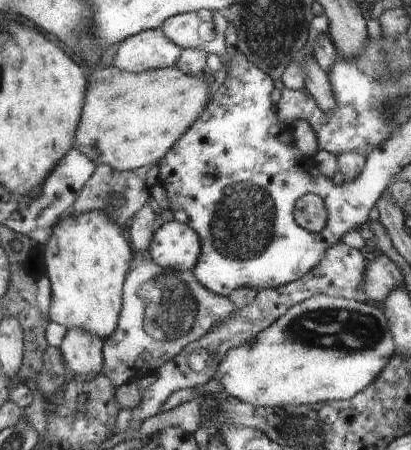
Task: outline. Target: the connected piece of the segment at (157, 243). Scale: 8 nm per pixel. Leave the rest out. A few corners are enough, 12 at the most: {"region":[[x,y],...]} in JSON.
{"region":[[173,220],[158,226],[149,255],[163,268],[192,271],[200,236]]}

